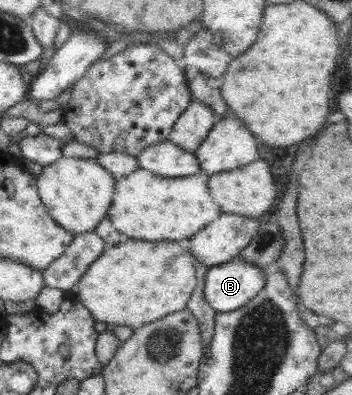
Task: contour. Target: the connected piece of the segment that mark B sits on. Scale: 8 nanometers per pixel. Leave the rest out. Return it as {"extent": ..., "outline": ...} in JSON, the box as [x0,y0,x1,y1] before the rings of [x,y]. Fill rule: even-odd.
{"extent":[204,257,265,312],"outline":[[[240,257],[212,266],[206,273],[204,297],[216,312],[234,311],[264,289],[265,270]]]}

